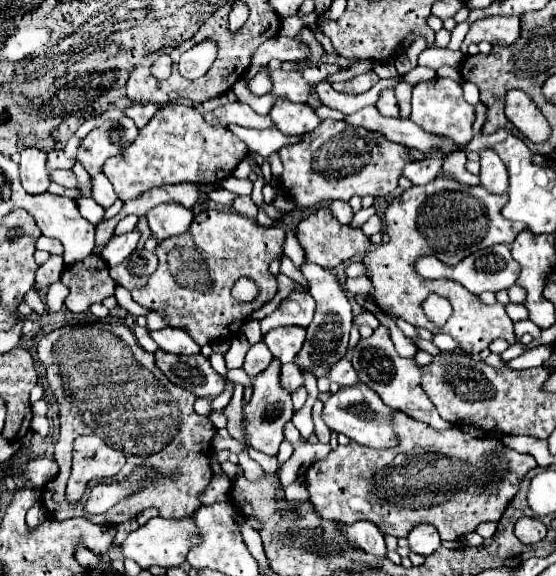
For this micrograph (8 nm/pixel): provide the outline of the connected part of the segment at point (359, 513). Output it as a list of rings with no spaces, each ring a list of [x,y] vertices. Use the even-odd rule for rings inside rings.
[[[393,411],[391,425],[395,425],[397,437],[397,443],[391,449],[371,449],[349,441],[307,469],[305,487],[309,491],[309,499],[323,519],[333,519],[339,523],[367,519],[373,521],[385,535],[393,537],[407,537],[417,523],[429,523],[437,527],[443,541],[457,541],[475,531],[483,521],[499,523],[509,501],[515,497],[523,475],[537,467],[535,457],[511,451],[495,437],[471,437],[457,427],[435,431],[401,411]]]

